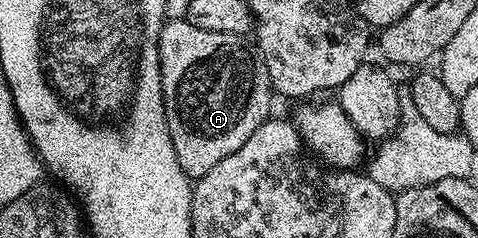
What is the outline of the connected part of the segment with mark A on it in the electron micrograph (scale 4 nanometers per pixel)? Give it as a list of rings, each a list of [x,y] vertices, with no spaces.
[[[169,19],[161,27],[157,44],[165,122],[179,163],[191,179],[207,175],[215,163],[239,151],[239,147],[243,147],[243,143],[247,143],[247,139],[251,139],[251,135],[270,116],[271,89],[173,89],[187,65],[217,47],[219,35],[219,31],[195,27],[188,19]]]

